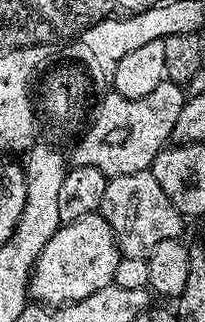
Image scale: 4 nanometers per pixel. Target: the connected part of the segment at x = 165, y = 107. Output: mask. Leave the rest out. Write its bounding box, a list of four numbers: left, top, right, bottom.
[72,79,186,178]

